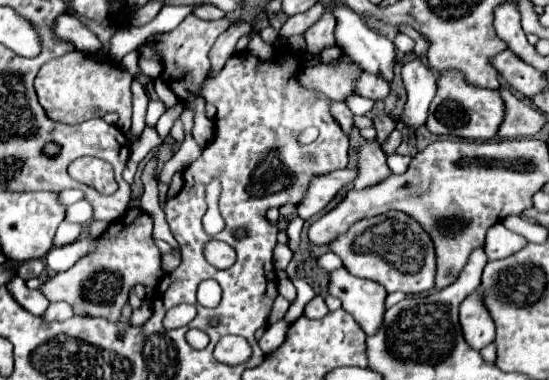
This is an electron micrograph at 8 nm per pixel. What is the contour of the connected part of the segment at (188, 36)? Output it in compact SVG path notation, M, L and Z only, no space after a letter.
M186 16L176 30L172 32L164 32L164 34L154 34L148 38L150 46L160 50L162 62L164 62L164 80L166 84L174 90L174 94L178 94L178 98L184 104L192 104L194 106L194 128L192 128L192 136L200 146L206 146L208 140L212 138L212 128L210 128L210 120L204 114L204 98L200 96L198 88L204 80L204 76L210 70L210 60L208 60L208 52L214 46L216 38L225 32L231 24L226 18L216 20L200 20L196 16Z

